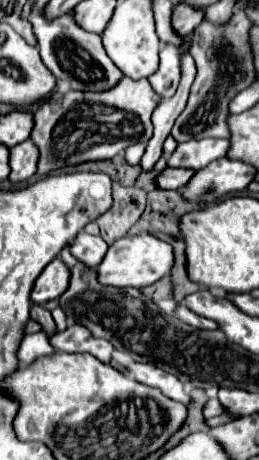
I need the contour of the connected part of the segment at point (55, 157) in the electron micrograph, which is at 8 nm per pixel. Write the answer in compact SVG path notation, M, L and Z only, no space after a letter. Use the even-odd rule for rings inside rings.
M124 76L124 80L120 80L112 92L54 92L34 112L34 128L30 132L30 140L40 152L36 174L46 176L66 166L92 160L108 160L130 144L148 142L152 138L150 116L160 100L162 98L156 96L146 78L134 82L128 76Z

